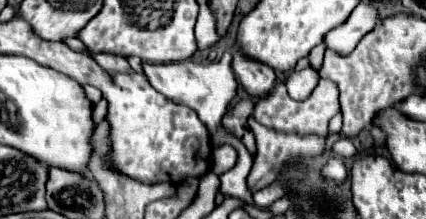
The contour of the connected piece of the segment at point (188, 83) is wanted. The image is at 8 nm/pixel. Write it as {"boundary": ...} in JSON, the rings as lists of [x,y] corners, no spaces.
{"boundary":[[[226,53],[216,65],[208,63],[192,63],[192,61],[180,61],[180,63],[166,63],[166,65],[144,65],[144,73],[148,75],[150,85],[160,91],[164,97],[178,101],[198,113],[198,119],[206,125],[208,133],[214,135],[220,127],[222,117],[228,111],[230,101],[236,95],[236,75],[232,71],[232,57]]]}

